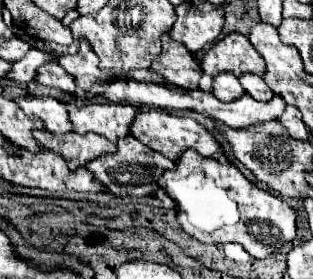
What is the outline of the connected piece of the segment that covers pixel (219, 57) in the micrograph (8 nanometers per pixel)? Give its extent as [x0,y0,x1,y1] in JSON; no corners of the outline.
[201,32,263,76]

